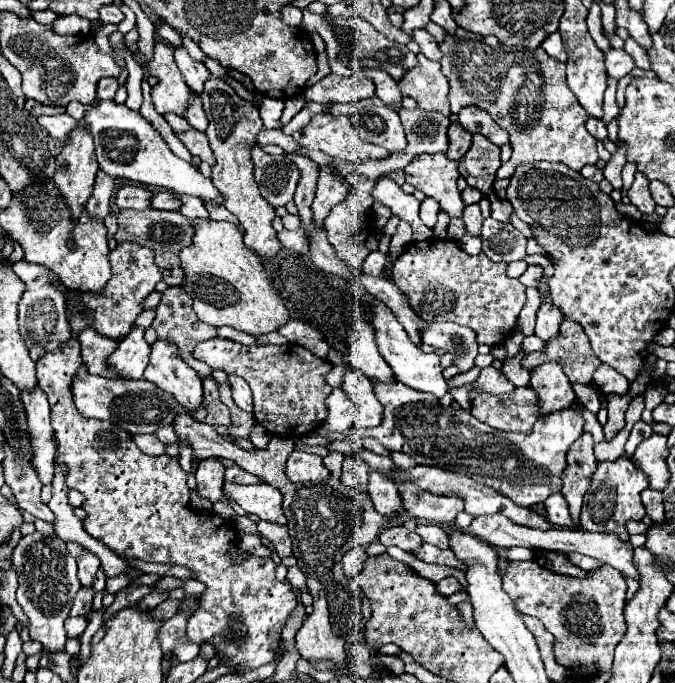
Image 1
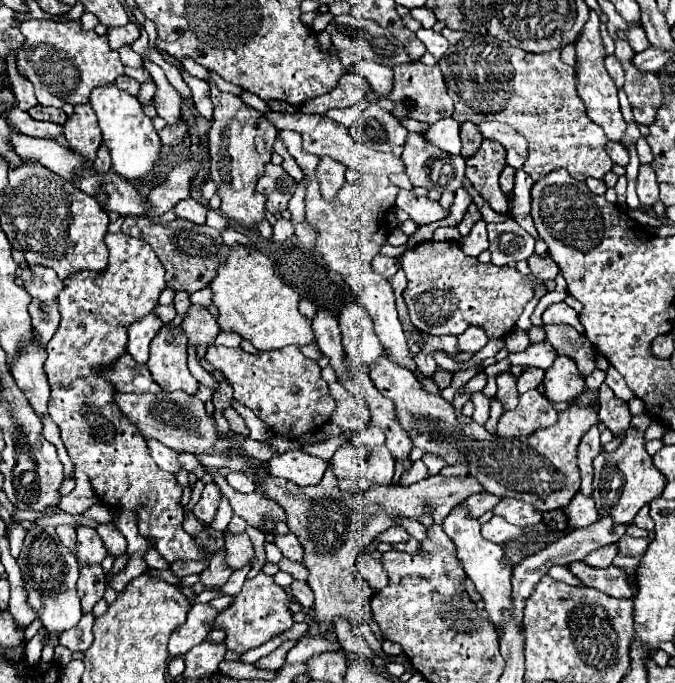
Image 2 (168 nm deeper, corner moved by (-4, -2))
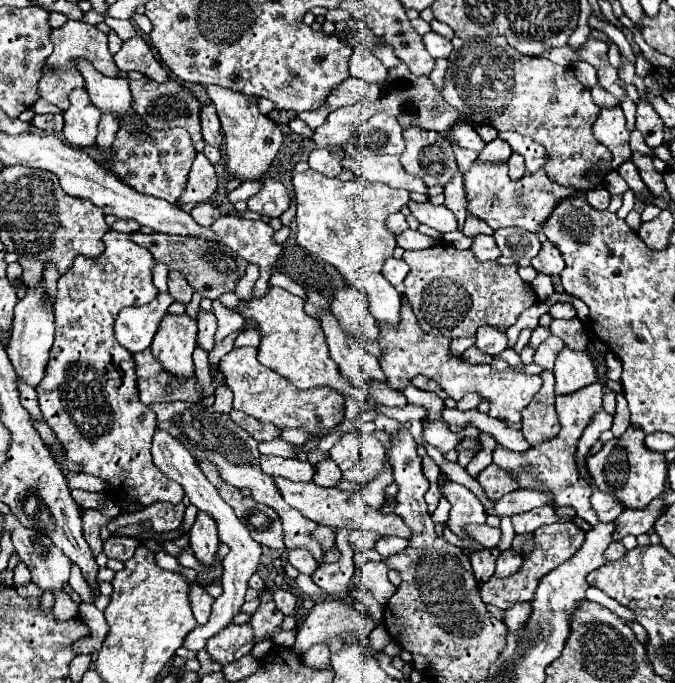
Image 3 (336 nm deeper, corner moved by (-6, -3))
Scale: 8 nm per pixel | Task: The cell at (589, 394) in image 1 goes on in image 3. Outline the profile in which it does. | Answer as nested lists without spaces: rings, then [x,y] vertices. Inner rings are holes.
[[[607,352],[607,378],[621,380],[621,362],[613,352]]]

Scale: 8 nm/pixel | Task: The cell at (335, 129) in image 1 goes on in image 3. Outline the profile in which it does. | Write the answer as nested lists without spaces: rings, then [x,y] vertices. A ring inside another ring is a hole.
[[[343,156],[343,168],[351,170],[357,176],[365,176],[367,180],[373,182],[383,182],[393,188],[405,188],[405,190],[415,190],[415,192],[427,192],[427,186],[423,184],[421,178],[411,176],[403,170],[399,156],[373,156],[365,160],[355,160],[353,156]]]

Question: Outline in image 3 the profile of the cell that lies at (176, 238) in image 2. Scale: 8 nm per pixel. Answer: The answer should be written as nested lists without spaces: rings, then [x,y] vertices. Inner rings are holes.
[[[131,232],[129,236],[131,240],[135,240],[135,244],[141,244],[143,248],[147,248],[157,262],[165,264],[169,270],[181,272],[189,282],[189,286],[195,292],[199,292],[203,298],[215,300],[223,292],[235,290],[237,280],[245,274],[247,260],[243,260],[237,252],[231,252],[231,248],[227,248],[221,242],[203,240],[195,236],[171,236],[171,234],[159,234],[159,232],[153,232],[153,234]]]

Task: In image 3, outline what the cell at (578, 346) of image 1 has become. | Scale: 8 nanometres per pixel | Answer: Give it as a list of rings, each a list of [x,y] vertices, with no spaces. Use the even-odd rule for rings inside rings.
[[[573,318],[573,320],[553,320],[549,330],[551,330],[551,334],[559,336],[565,342],[565,346],[571,348],[571,350],[585,350],[587,348],[589,338],[587,338],[579,318]]]

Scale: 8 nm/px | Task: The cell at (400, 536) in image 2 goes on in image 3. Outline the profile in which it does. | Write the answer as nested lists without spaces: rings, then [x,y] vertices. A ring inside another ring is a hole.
[[[355,530],[349,536],[349,546],[351,548],[359,548],[359,550],[373,550],[377,544],[379,536],[375,536],[375,532],[363,532],[363,530]]]

